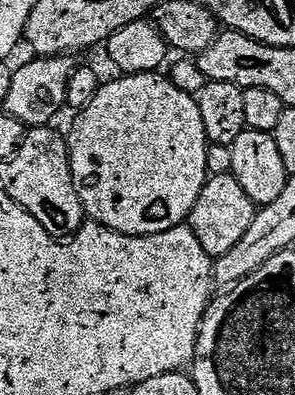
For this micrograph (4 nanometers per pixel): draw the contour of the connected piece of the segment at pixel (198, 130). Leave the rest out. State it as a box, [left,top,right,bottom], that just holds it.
[67,73,210,235]

